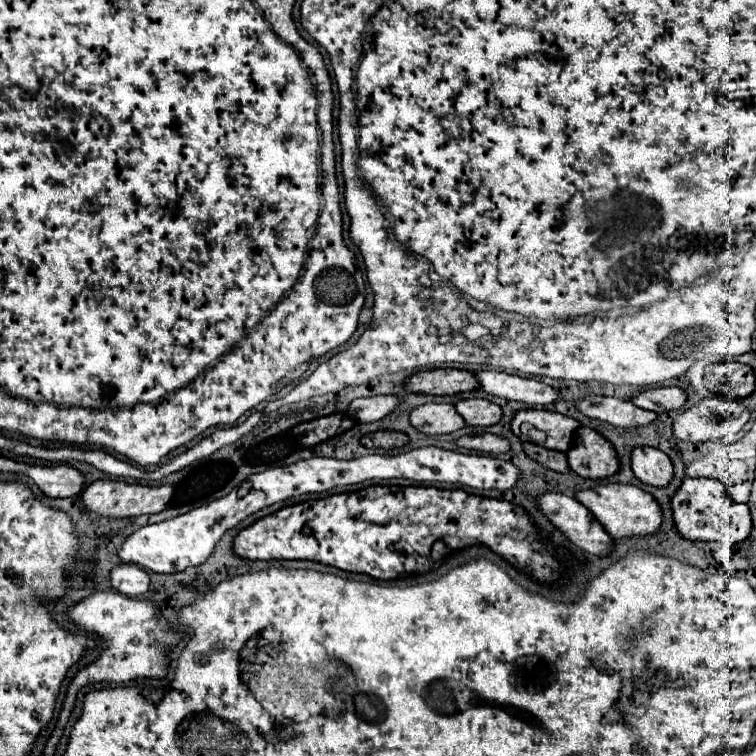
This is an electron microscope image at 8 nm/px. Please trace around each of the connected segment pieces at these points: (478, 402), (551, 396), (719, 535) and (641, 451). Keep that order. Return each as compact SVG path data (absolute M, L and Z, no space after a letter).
M462 399L454 405L454 409L462 415L466 425L494 425L502 417L502 409L496 403L486 399Z
M476 371L478 389L488 395L498 395L526 405L546 405L558 399L558 393L536 379L508 375L502 371Z
M686 477L672 497L672 515L678 533L688 541L732 542L734 545L744 541L752 529L748 505L728 499L728 493L718 479Z
M636 447L630 457L630 467L634 475L646 485L666 487L672 479L670 457L654 447Z

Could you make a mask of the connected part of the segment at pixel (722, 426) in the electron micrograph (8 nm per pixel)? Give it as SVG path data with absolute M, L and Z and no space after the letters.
M712 397L674 417L674 437L682 441L716 441L742 431L750 411L736 399Z

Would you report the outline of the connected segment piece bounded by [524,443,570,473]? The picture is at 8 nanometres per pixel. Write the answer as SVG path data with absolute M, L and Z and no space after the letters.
M524 443L524 453L534 459L536 463L552 469L552 471L558 471L558 473L568 473L568 463L566 463L566 455L560 453L560 451L552 451L552 449L546 449L546 447L540 447L536 443Z

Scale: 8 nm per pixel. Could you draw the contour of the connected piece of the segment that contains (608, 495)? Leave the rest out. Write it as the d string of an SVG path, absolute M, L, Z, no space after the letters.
M626 483L598 485L594 489L578 491L576 501L580 501L598 519L604 531L614 539L632 537L632 535L650 535L658 531L662 523L662 511L660 511L660 505L656 509L656 499L636 485L626 485Z

